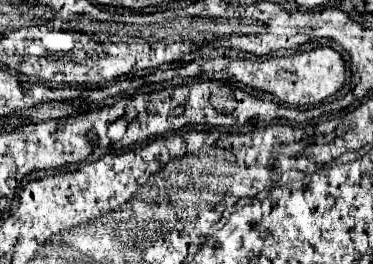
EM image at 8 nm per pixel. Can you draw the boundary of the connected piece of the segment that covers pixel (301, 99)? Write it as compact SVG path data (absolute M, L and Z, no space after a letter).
M318 46L312 50L302 50L292 56L258 56L258 58L216 58L210 60L212 72L228 72L238 82L258 88L262 92L272 94L282 104L292 106L316 106L334 92L338 92L344 84L344 60L334 48L330 46Z

